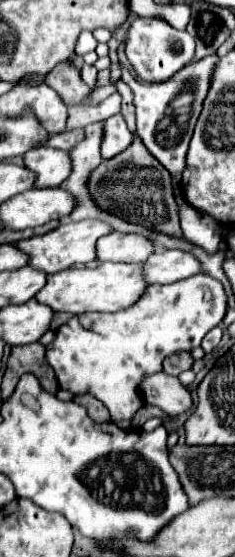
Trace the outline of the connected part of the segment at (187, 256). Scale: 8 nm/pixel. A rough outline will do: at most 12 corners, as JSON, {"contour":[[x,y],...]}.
{"contour":[[184,251],[152,253],[144,263],[148,285],[174,283],[198,273]]}

